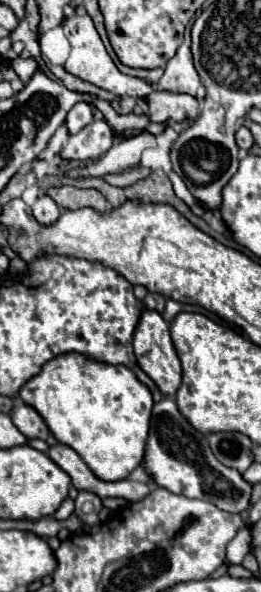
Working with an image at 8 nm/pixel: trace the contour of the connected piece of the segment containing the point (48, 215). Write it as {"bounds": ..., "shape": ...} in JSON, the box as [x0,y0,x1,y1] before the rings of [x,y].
{"bounds":[32,195,60,225],"shape":[[[42,195],[42,197],[38,197],[36,203],[32,205],[32,213],[34,213],[34,217],[38,219],[40,225],[52,225],[52,223],[58,219],[60,209],[58,209],[58,205],[54,203],[52,197]]]}

